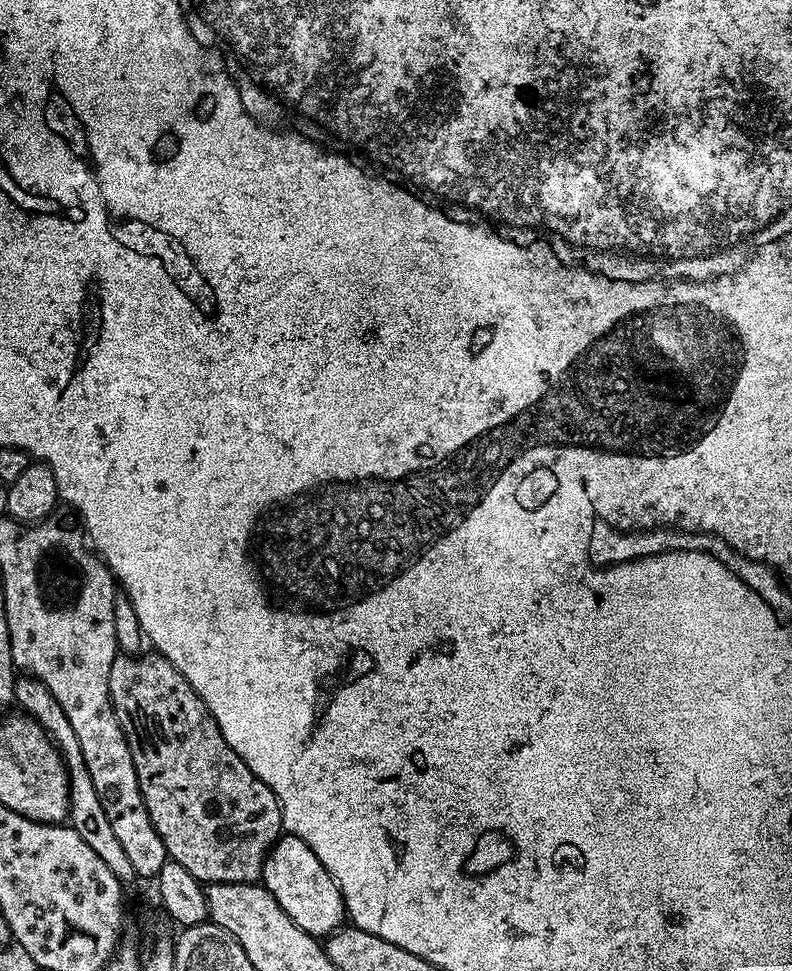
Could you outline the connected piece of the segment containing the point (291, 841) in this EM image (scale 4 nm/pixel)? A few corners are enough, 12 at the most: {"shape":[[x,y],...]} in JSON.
{"shape":[[281,835],[260,880],[306,934],[345,923],[340,887],[302,838]]}

